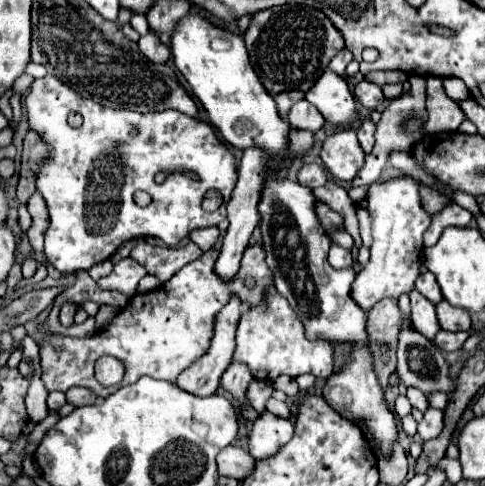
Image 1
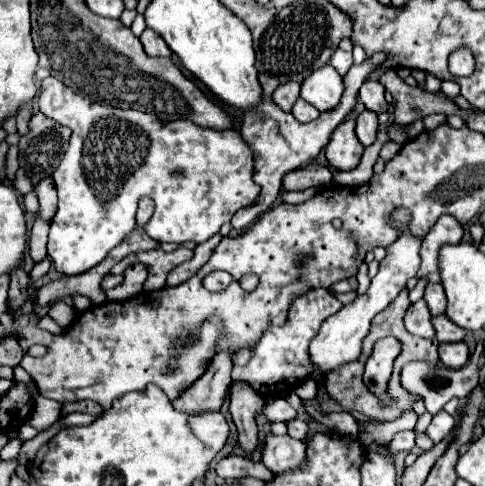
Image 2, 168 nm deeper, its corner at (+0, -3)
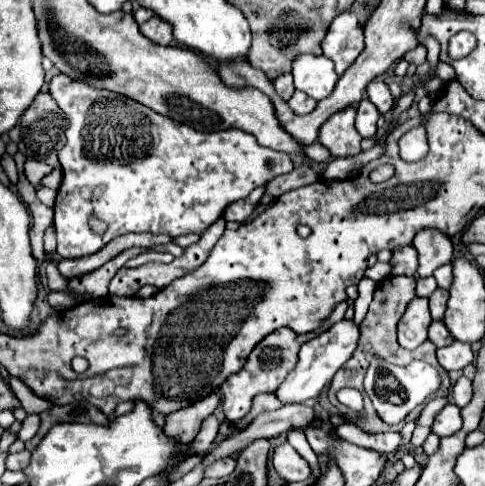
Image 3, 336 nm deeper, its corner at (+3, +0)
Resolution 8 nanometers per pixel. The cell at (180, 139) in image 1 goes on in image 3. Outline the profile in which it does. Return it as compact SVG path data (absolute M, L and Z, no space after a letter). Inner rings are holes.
M62 73L52 77L48 93L70 121L66 131L66 145L58 153L64 179L54 203L54 229L58 237L56 253L62 259L92 255L108 241L124 233L164 233L170 237L188 233L202 235L208 225L222 217L230 203L248 197L252 189L266 185L282 173L290 173L294 167L288 159L288 153L258 145L250 133L240 129L200 133L184 123L176 123L154 113L138 101L112 91L98 91L82 81L64 77ZM90 217L104 221L108 229L102 235L94 233L90 227Z

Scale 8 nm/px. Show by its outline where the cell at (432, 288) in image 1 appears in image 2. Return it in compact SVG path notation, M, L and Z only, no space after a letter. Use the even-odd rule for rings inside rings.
M429 284L427 292L425 292L425 302L429 304L429 310L433 316L445 314L447 308L447 298L445 298L445 290L441 284Z

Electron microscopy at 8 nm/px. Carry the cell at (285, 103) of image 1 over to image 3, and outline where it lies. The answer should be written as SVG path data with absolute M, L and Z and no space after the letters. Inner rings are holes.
M284 73L284 75L280 75L280 77L274 81L274 87L276 87L276 93L278 93L284 101L288 101L288 99L292 97L292 93L294 93L292 73Z

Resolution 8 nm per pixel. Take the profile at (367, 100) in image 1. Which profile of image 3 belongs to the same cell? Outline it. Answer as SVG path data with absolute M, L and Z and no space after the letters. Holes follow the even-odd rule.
M372 81L372 83L368 83L366 93L368 93L368 99L376 105L376 109L380 113L388 113L392 109L394 99L392 99L392 95L390 95L390 91L388 91L388 87L386 87L384 81Z

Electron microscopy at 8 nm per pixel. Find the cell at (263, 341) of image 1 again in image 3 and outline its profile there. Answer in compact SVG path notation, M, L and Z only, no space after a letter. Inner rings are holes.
M342 301L340 305L336 305L336 309L332 309L332 317L328 321L324 321L324 325L320 325L320 329L314 329L312 333L294 333L290 329L278 329L278 331L272 331L270 335L266 335L254 349L252 353L248 355L244 367L234 373L232 377L228 377L228 381L224 381L224 385L220 387L222 391L222 399L224 399L224 413L226 413L226 419L228 421L240 421L248 411L250 411L250 403L252 403L252 397L258 395L258 393L274 393L280 383L284 381L284 377L288 375L288 371L296 365L298 361L298 351L302 347L302 343L306 343L308 339L316 337L316 333L320 333L322 329L330 327L332 323L340 321L346 313L346 303Z

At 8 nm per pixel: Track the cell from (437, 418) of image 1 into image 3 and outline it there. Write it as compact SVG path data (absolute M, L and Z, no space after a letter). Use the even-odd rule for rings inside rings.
M448 403L436 417L432 423L432 433L436 433L438 437L448 437L452 433L456 433L462 427L462 417L460 417L460 409L452 403Z

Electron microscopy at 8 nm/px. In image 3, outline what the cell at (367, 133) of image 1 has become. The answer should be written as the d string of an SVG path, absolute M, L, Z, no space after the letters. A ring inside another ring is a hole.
M362 99L358 105L358 113L356 113L356 129L362 137L374 137L376 135L376 123L378 123L378 109L368 101Z

